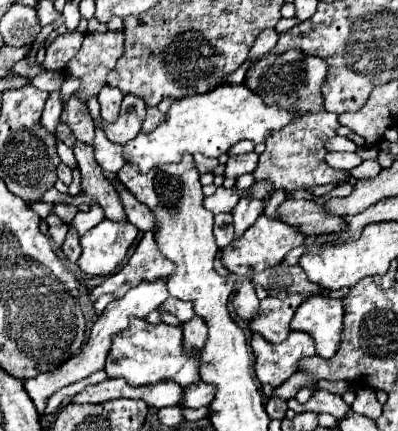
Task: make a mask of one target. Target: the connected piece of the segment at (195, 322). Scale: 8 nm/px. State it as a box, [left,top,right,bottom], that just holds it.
[184,316,208,350]

